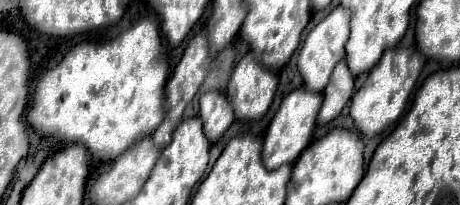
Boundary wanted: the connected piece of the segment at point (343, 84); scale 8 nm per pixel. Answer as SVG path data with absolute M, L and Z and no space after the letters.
M342 60L336 64L332 78L324 88L324 102L318 112L318 124L328 124L330 120L334 120L342 112L346 102L352 98L352 92L354 92L354 76L350 74L346 62Z

